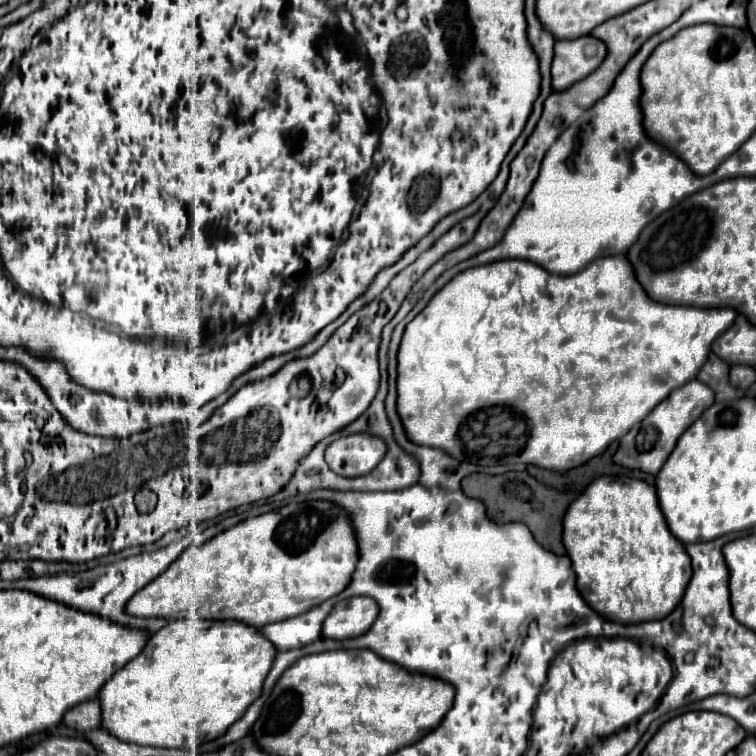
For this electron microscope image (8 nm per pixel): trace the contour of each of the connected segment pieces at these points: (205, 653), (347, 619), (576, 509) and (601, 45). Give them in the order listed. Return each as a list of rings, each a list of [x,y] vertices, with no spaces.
[[[177,618],[173,622],[169,622],[163,630],[151,634],[145,650],[133,658],[127,666],[123,666],[119,672],[113,674],[113,678],[103,686],[103,690],[99,692],[99,698],[103,702],[103,726],[117,738],[125,740],[125,742],[133,742],[133,744],[143,744],[143,746],[165,746],[165,748],[197,748],[197,744],[201,742],[209,742],[209,740],[215,740],[219,736],[223,736],[227,732],[227,728],[231,726],[231,722],[237,722],[245,710],[261,696],[261,690],[263,690],[263,682],[267,678],[267,674],[271,672],[273,668],[273,662],[275,662],[275,646],[273,642],[269,642],[259,628],[255,626],[247,626],[245,622],[239,622],[239,620],[205,620],[205,618]]]
[[[353,596],[335,604],[327,620],[323,622],[323,636],[325,638],[355,638],[365,634],[375,618],[379,616],[379,606],[373,598],[367,596]]]
[[[599,478],[591,482],[587,490],[567,508],[563,520],[563,544],[573,562],[577,588],[585,602],[589,602],[589,606],[603,618],[621,624],[637,624],[669,616],[681,602],[693,574],[691,556],[687,554],[683,542],[679,542],[679,538],[675,538],[669,530],[659,508],[657,490],[643,480],[619,482]]]
[[[579,36],[573,40],[557,40],[555,58],[551,66],[553,90],[565,90],[565,86],[575,84],[595,70],[607,56],[605,42],[589,36]]]

